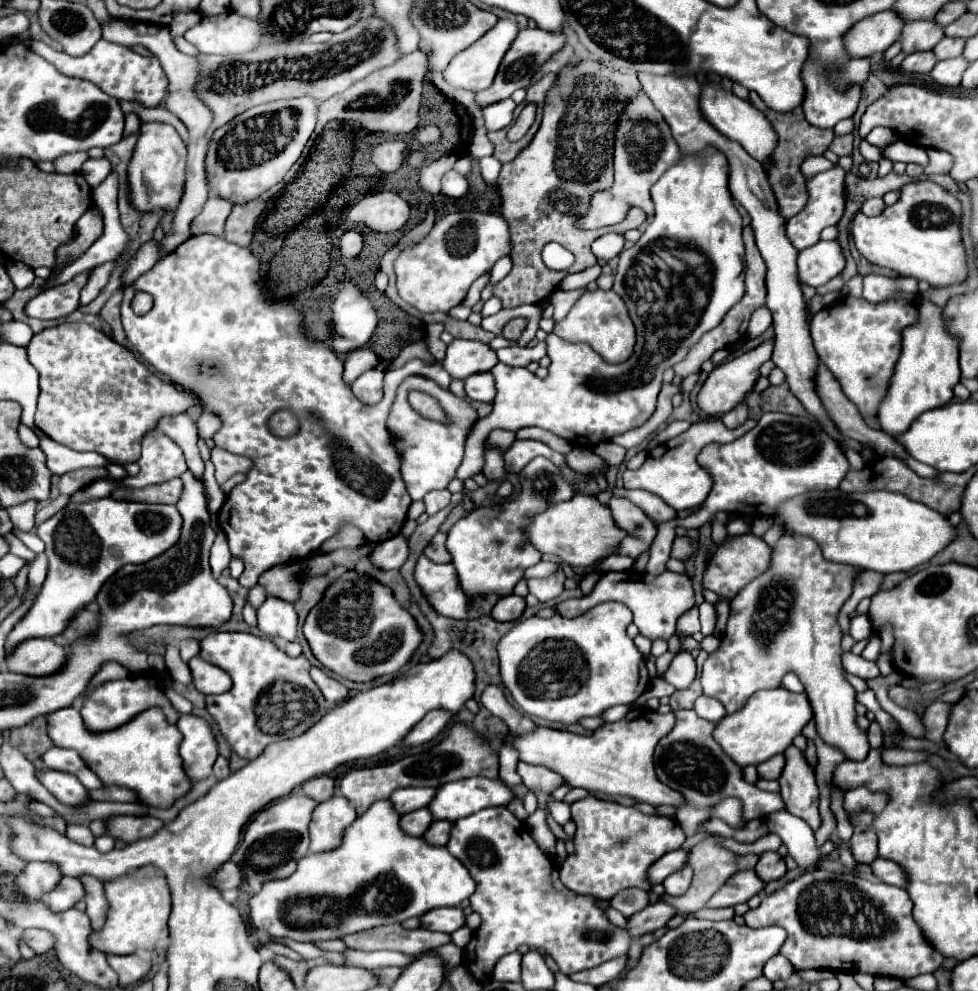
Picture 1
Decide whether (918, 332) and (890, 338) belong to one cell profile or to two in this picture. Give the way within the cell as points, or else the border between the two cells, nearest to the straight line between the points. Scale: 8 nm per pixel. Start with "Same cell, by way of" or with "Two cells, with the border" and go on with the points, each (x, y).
Two cells, with the border (877, 417), (879, 407), (883, 399), (885, 399), (895, 365), (901, 354), (902, 330), (917, 322), (917, 303)

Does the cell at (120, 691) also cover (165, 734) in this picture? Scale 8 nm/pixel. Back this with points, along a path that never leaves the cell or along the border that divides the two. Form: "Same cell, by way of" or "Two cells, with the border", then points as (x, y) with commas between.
Two cells, with the border (79, 707), (84, 726), (91, 733), (114, 731), (117, 727), (130, 723), (137, 715), (143, 714), (152, 708), (160, 709), (167, 723), (176, 724)

